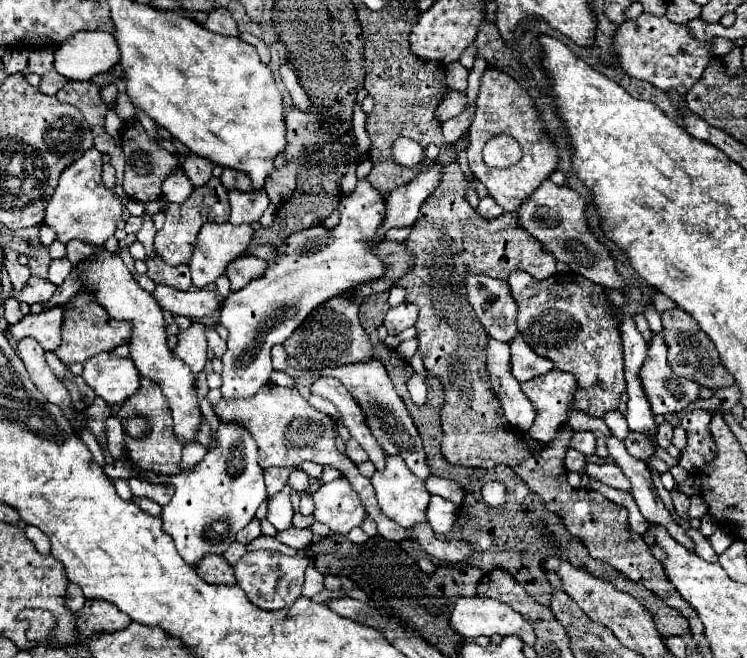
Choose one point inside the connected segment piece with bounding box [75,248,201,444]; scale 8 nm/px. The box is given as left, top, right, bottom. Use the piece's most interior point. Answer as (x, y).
(103, 274)

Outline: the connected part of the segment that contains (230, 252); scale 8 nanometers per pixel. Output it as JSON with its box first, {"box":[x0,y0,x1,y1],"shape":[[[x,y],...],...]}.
{"box":[189,222,253,288],"shape":[[[207,222],[207,224],[203,224],[203,228],[197,234],[197,242],[195,242],[191,264],[189,264],[193,284],[199,286],[199,288],[205,288],[211,282],[215,282],[225,272],[227,264],[231,260],[239,258],[245,252],[245,248],[249,246],[251,238],[253,238],[253,228],[249,224],[239,224],[239,226],[235,226],[231,222],[223,222],[223,224]]]}

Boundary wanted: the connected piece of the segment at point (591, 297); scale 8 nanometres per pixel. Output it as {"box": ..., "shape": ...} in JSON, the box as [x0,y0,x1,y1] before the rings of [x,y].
{"box":[509,272,625,416],"shape":[[[511,272],[509,276],[511,296],[517,304],[517,328],[523,340],[529,344],[529,348],[551,360],[555,368],[571,372],[577,380],[577,392],[575,392],[575,406],[591,416],[603,416],[609,410],[617,410],[619,398],[625,392],[625,380],[623,380],[623,350],[619,348],[619,332],[615,332],[615,320],[607,320],[603,312],[603,304],[609,304],[603,286],[585,280],[579,274],[557,274],[547,280],[535,280],[527,272]]]}

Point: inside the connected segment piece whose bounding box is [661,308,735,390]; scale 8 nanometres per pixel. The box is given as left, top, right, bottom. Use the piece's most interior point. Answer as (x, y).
(692, 355)

